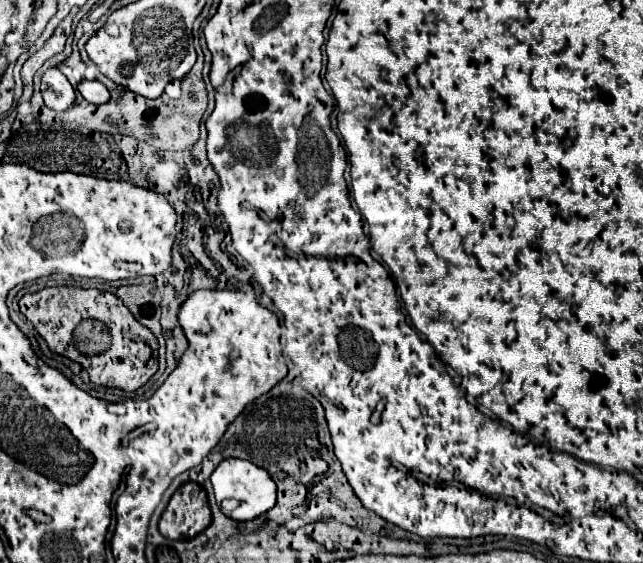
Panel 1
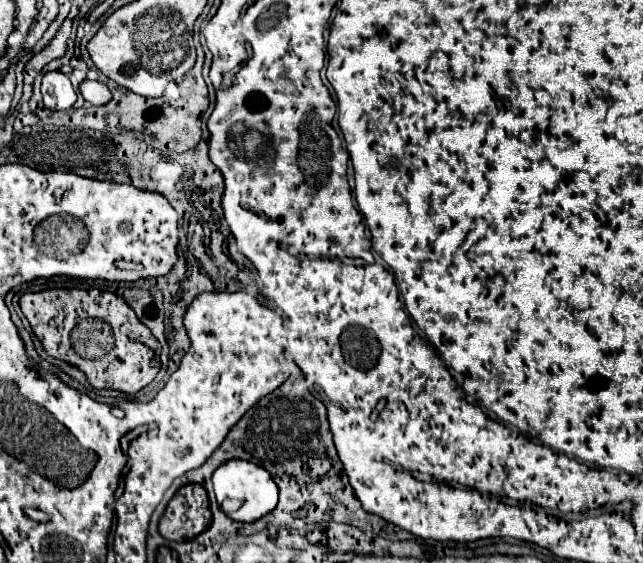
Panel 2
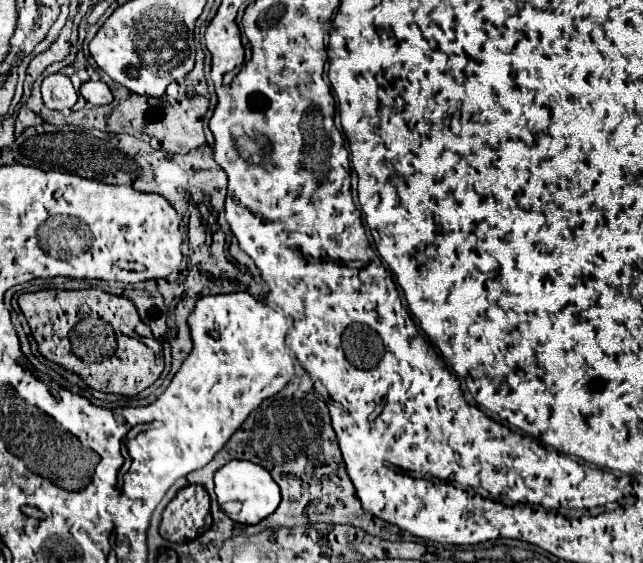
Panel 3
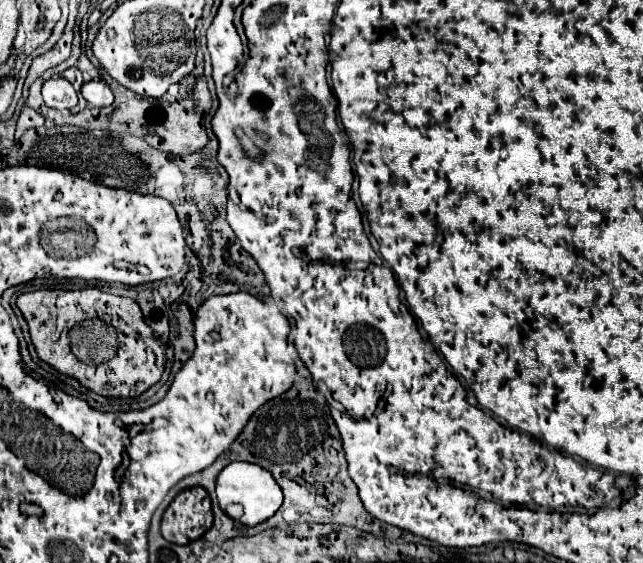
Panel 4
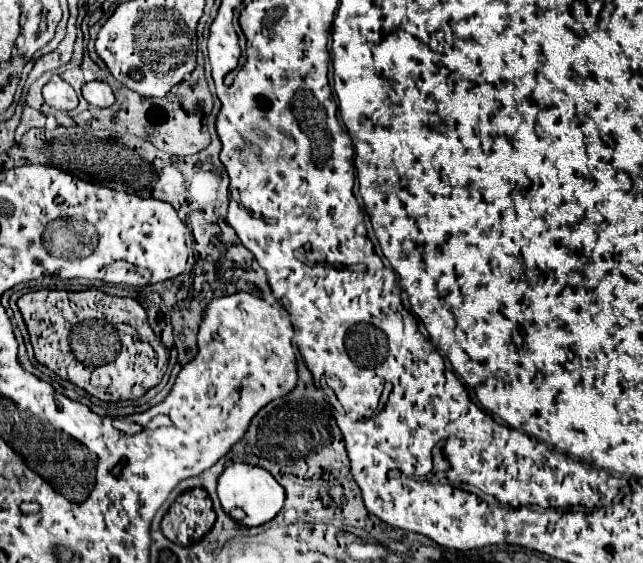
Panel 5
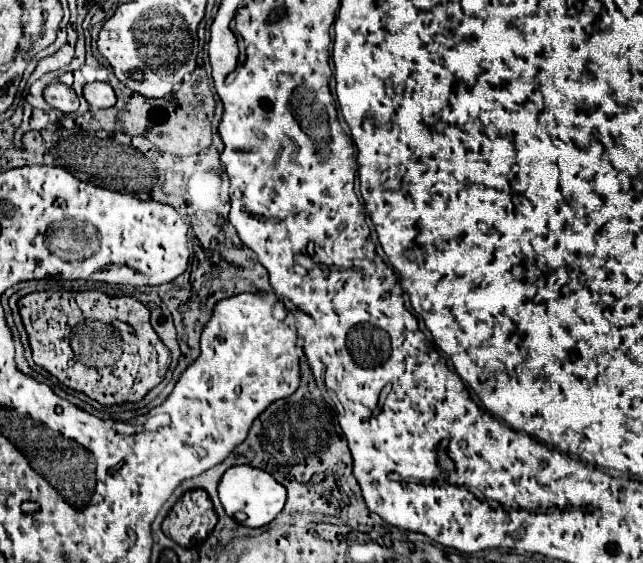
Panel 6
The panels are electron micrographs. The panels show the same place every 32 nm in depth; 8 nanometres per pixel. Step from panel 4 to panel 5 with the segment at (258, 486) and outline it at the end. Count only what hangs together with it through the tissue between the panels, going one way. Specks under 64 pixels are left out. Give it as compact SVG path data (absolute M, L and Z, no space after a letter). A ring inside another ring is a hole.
M236 462L236 464L230 464L228 468L224 468L224 472L220 474L218 498L220 498L224 512L230 512L236 506L244 510L246 516L240 520L244 526L260 526L268 520L272 520L280 512L280 508L284 504L284 488L264 468Z

